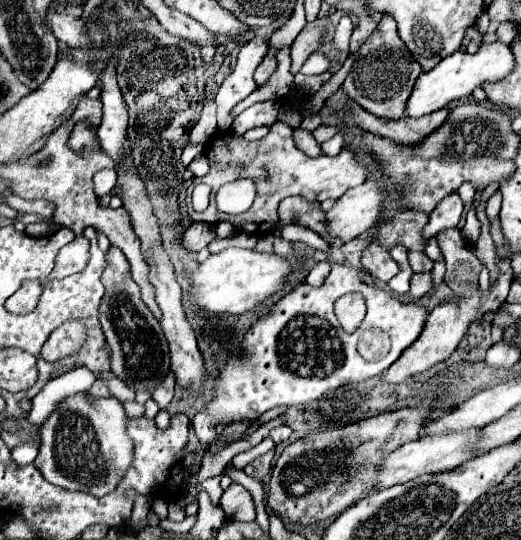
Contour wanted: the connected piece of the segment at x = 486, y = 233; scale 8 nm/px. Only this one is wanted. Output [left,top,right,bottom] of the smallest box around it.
[470,225,498,281]

